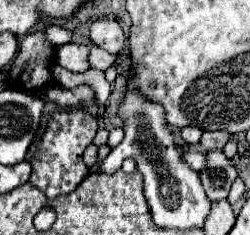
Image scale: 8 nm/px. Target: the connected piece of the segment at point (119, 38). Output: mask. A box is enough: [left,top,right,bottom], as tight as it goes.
[89,19,125,55]

